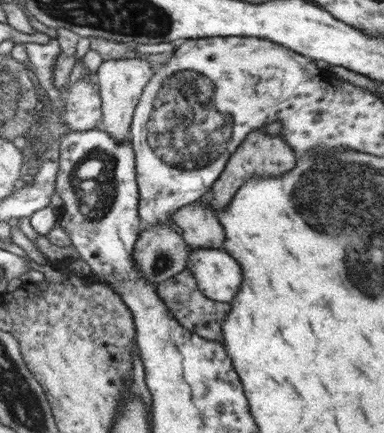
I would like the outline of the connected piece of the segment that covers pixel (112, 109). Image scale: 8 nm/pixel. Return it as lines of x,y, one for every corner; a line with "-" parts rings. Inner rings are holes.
120,58
103,60
97,68
97,85
99,86
103,114
101,129
119,143
124,143
131,137
131,122
136,105
146,83
153,77
155,67
148,59

